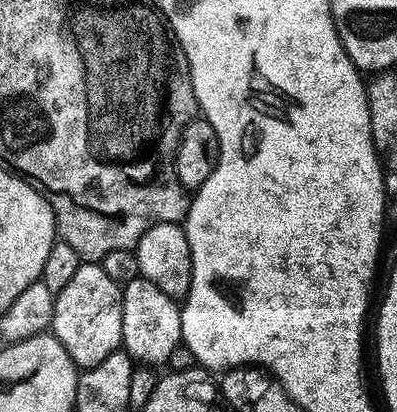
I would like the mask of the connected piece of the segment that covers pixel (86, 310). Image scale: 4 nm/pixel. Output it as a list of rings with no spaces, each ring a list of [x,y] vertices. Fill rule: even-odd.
[[[82,262],[79,273],[71,277],[62,291],[56,292],[53,300],[51,333],[67,349],[78,368],[84,369],[107,361],[111,353],[122,346],[123,333],[122,284],[111,281],[100,262]]]

